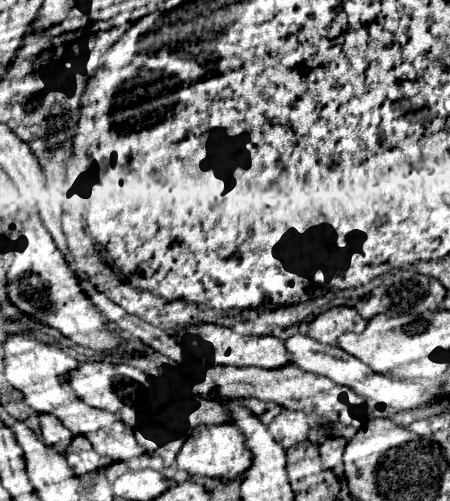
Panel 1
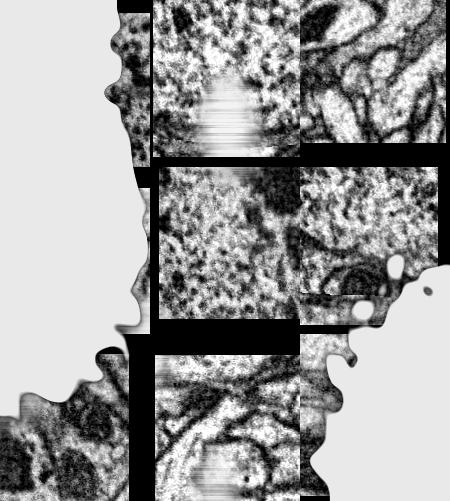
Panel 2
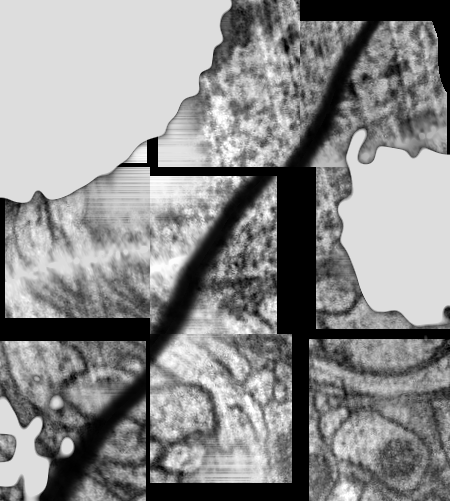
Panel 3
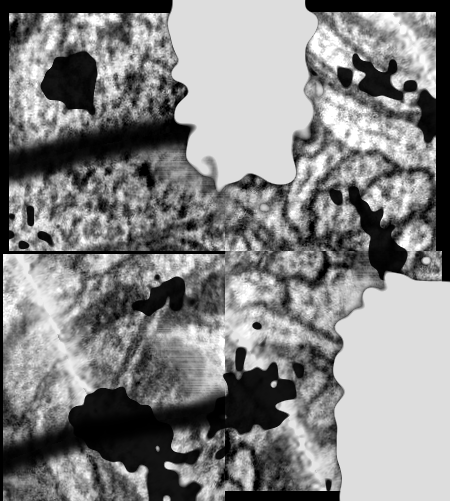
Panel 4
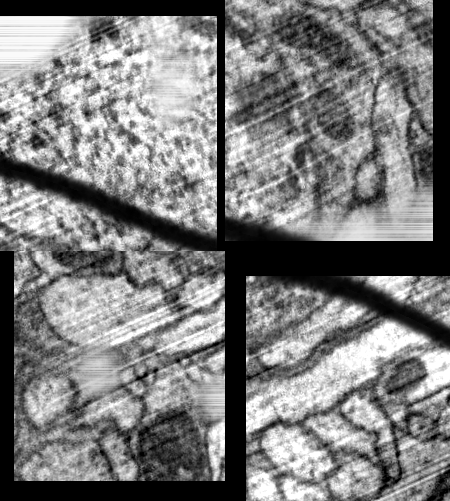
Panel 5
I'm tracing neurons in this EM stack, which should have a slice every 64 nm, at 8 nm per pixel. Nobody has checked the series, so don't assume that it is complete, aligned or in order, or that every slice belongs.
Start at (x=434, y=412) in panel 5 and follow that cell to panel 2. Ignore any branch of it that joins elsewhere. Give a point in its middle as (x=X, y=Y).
(x=355, y=81)

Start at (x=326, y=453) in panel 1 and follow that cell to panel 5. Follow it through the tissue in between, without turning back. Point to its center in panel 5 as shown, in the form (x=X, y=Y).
(x=133, y=385)

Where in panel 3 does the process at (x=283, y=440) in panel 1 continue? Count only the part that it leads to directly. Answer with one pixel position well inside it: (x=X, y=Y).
(x=261, y=385)

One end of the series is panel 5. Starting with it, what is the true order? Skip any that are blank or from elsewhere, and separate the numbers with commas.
5, 4, 3, 2, 1

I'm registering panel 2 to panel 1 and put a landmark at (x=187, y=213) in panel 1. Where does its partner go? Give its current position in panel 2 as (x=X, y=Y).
(x=298, y=46)

